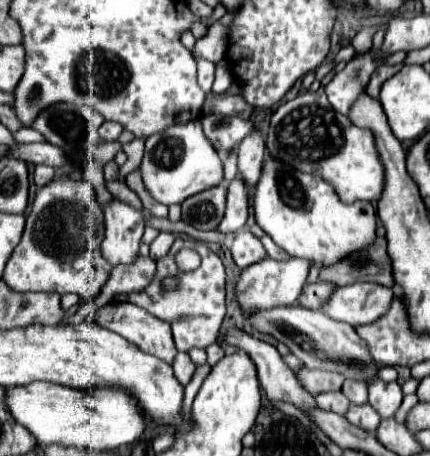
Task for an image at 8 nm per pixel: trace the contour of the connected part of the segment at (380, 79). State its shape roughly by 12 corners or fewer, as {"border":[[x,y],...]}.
{"border":[[404,64],[382,65],[371,76],[367,92],[379,98],[381,84],[399,72]]}

